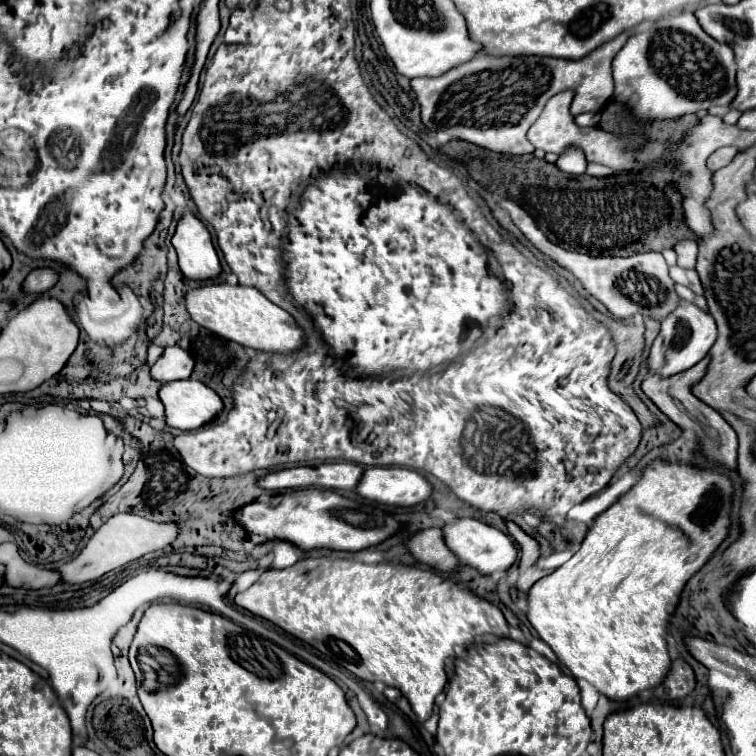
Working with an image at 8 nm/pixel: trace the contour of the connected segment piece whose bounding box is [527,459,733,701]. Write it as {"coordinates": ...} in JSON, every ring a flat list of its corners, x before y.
{"coordinates":[[655,459,637,483,593,521,579,551,531,587,527,619,575,679,585,679,615,701,627,701,663,681,671,665,665,641,669,619,685,583,725,541,731,525,731,497,733,481,717,467,701,469,683,461]]}

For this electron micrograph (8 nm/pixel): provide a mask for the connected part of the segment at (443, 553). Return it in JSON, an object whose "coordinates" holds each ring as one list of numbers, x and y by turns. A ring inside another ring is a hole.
{"coordinates":[[441,529,417,531,405,539,405,545,417,561,421,561,429,567,435,567,439,571,449,573,459,565,455,555,451,555,451,551,445,547]]}

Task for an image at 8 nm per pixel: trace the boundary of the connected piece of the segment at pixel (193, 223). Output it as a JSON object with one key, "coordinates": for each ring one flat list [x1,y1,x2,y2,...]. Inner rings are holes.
{"coordinates":[[185,213,179,219,171,243,177,251,179,267,185,277,203,281,213,279,221,273,219,257,215,253,211,235,193,213]]}

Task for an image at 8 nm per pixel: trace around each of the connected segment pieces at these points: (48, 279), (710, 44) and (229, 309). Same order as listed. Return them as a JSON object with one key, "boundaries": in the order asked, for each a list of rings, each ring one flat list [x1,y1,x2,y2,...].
{"boundaries":[[[37,267,37,269,33,269,33,271,27,275,23,289,25,289,27,293,37,293,37,295,41,295,41,293,49,291,49,289,57,283,57,279,59,279,59,273,57,273,55,269,51,269,51,267]],[[693,13,665,15,649,29,633,33,613,63,615,95,637,119,677,119,685,113,707,111,713,105,729,105,737,93,735,55,725,43,715,43,699,27]],[[207,283,187,291,185,307,195,323,221,339,235,341,243,347,257,351,293,351,295,347,303,345,303,329,299,329,287,311,271,303,261,291,255,291,255,287]]]}

